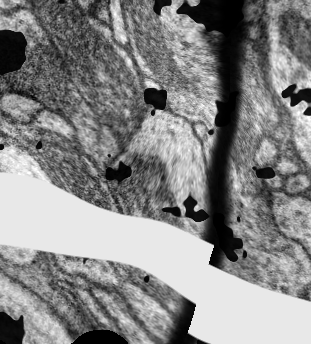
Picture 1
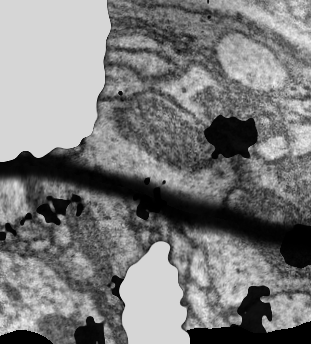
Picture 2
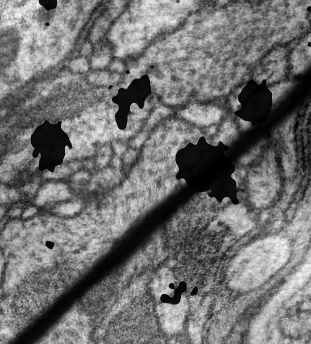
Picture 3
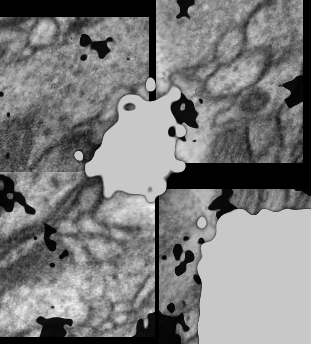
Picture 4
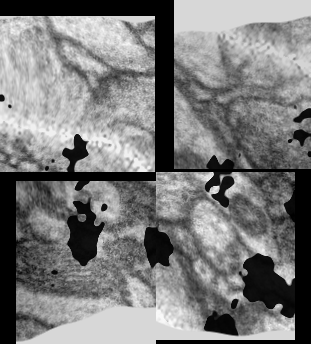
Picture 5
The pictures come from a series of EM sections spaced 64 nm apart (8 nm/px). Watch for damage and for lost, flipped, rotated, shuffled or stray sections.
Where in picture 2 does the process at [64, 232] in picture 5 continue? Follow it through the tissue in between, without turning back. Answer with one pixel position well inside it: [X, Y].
[151, 64]

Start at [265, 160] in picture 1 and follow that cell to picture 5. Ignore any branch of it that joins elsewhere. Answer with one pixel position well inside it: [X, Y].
[256, 71]

